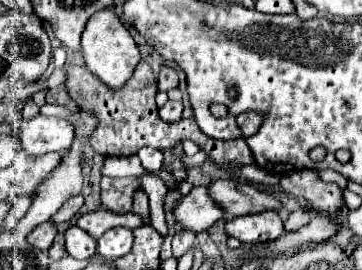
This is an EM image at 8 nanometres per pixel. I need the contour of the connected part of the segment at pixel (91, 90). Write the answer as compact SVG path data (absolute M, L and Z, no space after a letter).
M142 61L136 67L132 79L120 91L112 91L112 89L104 87L104 83L100 83L86 67L74 65L68 71L66 89L76 103L92 105L92 113L98 115L100 123L98 123L96 135L90 139L90 145L96 153L100 153L104 157L130 157L148 145L156 147L160 151L168 151L168 149L176 147L178 143L190 139L202 151L206 151L216 165L228 165L228 163L250 165L250 163L254 163L252 151L248 149L248 145L242 137L232 139L232 141L216 141L216 139L212 139L200 131L194 117L182 119L182 129L172 129L168 123L164 123L158 117L158 107L154 103L154 95L158 91L156 89L156 77L152 73L152 67L146 61Z

